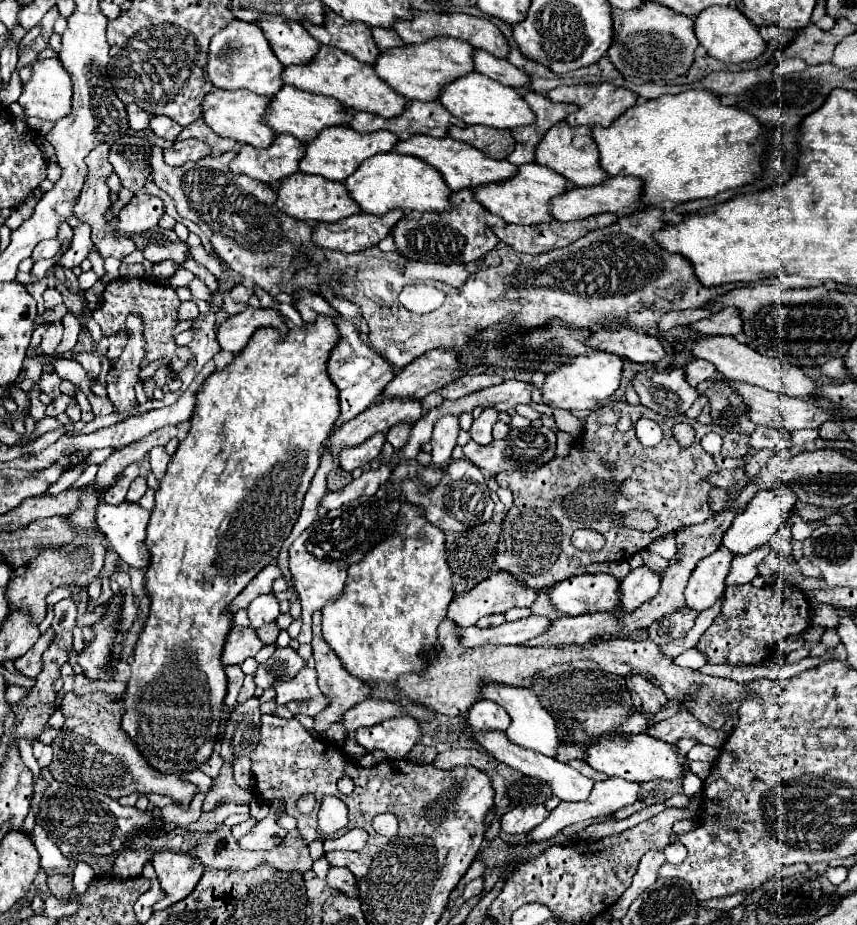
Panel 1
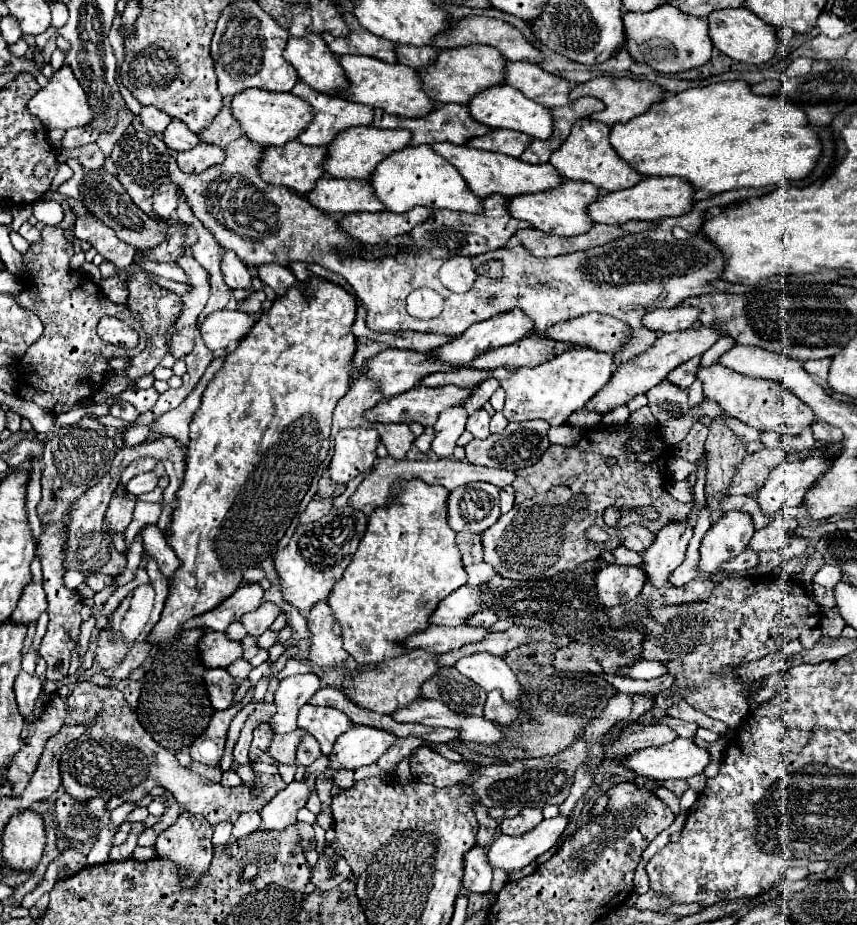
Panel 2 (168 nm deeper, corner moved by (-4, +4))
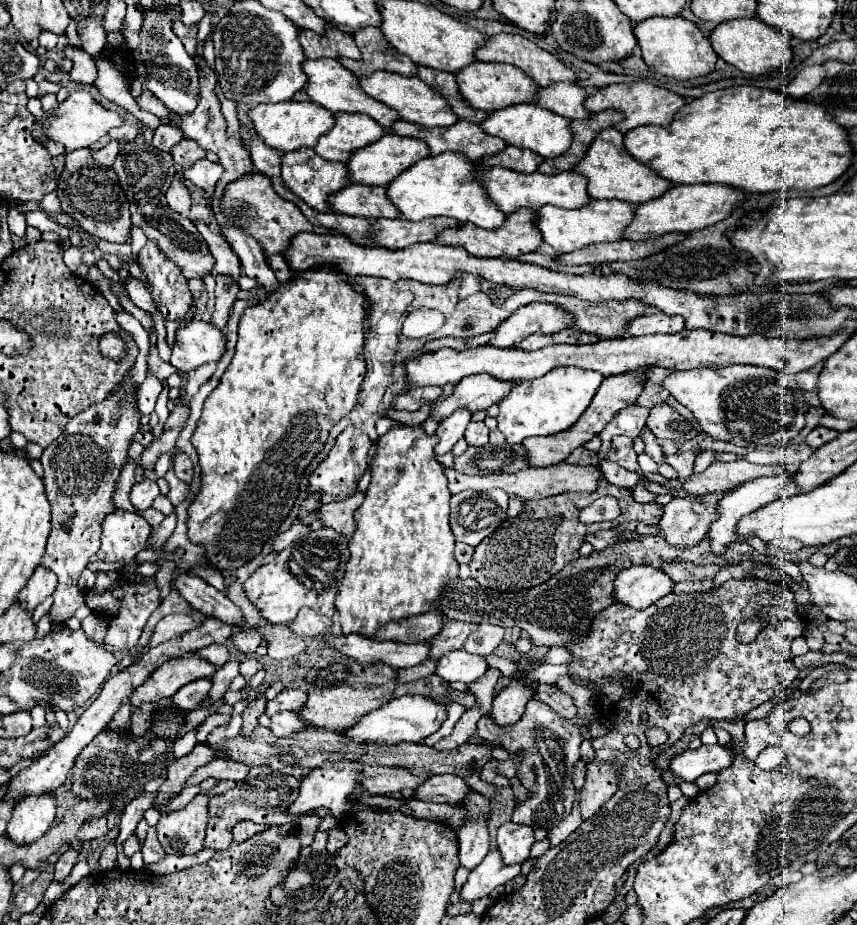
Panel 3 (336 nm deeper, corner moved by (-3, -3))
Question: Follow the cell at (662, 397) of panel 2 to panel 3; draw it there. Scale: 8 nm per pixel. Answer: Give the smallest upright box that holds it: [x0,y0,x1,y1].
[646,404,698,444]

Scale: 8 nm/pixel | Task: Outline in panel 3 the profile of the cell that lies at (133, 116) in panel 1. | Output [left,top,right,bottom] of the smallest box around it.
[154,124,184,152]

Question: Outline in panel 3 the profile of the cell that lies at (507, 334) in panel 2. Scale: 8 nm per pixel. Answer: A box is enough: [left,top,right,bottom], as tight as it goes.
[492,302,574,348]

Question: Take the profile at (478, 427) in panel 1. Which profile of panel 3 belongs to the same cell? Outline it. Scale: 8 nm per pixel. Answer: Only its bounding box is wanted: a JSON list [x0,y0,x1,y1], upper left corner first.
[464,422,490,446]

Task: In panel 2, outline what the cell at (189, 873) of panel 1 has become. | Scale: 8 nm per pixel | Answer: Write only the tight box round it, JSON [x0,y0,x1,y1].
[155,813,213,889]

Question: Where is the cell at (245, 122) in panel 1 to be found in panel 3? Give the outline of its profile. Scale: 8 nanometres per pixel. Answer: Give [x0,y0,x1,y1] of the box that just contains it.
[250,102,334,152]

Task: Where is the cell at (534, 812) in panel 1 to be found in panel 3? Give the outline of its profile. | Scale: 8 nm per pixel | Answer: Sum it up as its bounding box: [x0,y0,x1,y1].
[496,822,534,866]

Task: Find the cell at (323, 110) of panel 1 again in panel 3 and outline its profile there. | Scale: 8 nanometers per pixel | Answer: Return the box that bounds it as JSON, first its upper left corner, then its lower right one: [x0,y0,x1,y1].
[314,114,384,162]

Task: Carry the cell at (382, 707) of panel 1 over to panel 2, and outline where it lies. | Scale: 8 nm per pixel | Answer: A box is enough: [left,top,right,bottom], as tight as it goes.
[297,705,353,755]

